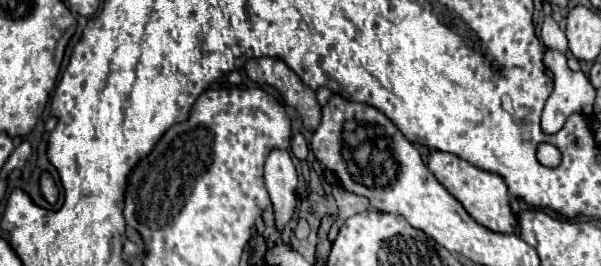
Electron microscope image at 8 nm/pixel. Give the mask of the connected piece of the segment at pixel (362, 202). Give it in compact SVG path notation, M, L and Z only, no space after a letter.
M335 185L335 187L333 187L333 197L335 197L337 205L339 205L339 215L337 215L337 219L335 219L335 223L333 223L331 231L329 231L329 241L333 241L333 239L337 237L341 225L343 225L351 215L357 215L357 213L369 209L369 199L359 197L359 195L355 195L355 193L349 193L349 191L345 191L341 185Z

